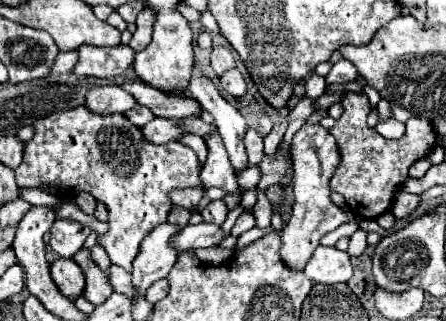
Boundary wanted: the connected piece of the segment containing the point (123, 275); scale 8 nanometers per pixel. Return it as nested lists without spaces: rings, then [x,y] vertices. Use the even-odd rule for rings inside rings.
[[[111,264],[109,266],[109,286],[115,290],[115,292],[121,292],[121,294],[127,294],[127,296],[133,296],[133,286],[131,286],[131,276],[125,268],[117,266],[117,264]]]

